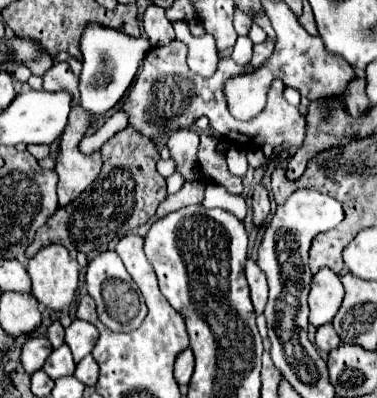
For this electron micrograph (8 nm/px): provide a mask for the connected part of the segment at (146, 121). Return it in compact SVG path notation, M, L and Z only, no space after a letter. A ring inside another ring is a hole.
M267 38L265 42L253 46L253 58L251 58L248 68L237 66L231 56L223 56L223 58L219 60L217 72L215 72L211 78L199 78L197 74L193 74L193 72L189 70L187 62L185 62L187 46L185 46L183 42L177 42L177 40L175 40L175 42L171 42L171 44L151 48L149 54L145 56L145 60L143 60L141 74L137 76L137 80L135 80L131 92L129 92L129 98L125 100L125 106L123 106L123 110L129 114L129 124L131 124L135 130L139 130L141 134L153 138L153 136L159 136L159 134L167 132L167 130L163 130L163 128L169 128L169 132L171 132L171 130L177 130L177 128L189 128L199 116L207 116L209 122L211 122L211 126L213 126L223 138L229 138L233 144L239 144L239 146L251 146L251 144L255 144L255 146L271 144L271 146L277 146L277 148L301 146L301 142L303 142L303 138L305 138L305 118L299 114L299 110L297 110L295 106L289 106L287 100L283 98L283 88L285 88L285 84L283 84L281 80L273 80L265 110L263 110L257 118L253 118L253 120L249 120L249 122L239 122L239 120L235 120L235 118L229 114L227 104L225 104L225 98L223 98L223 92L221 92L221 90L223 90L223 82L225 82L231 74L242 74L246 72L247 69L249 70L249 68L253 70L257 69L259 64L263 64L263 62L271 56L271 52L273 52L273 42Z

